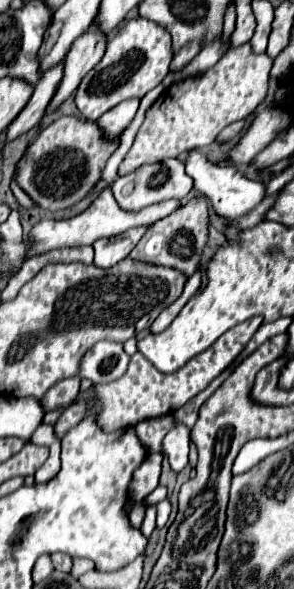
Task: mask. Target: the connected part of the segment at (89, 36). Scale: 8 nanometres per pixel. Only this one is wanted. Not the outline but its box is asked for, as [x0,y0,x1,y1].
[45,21,107,115]

